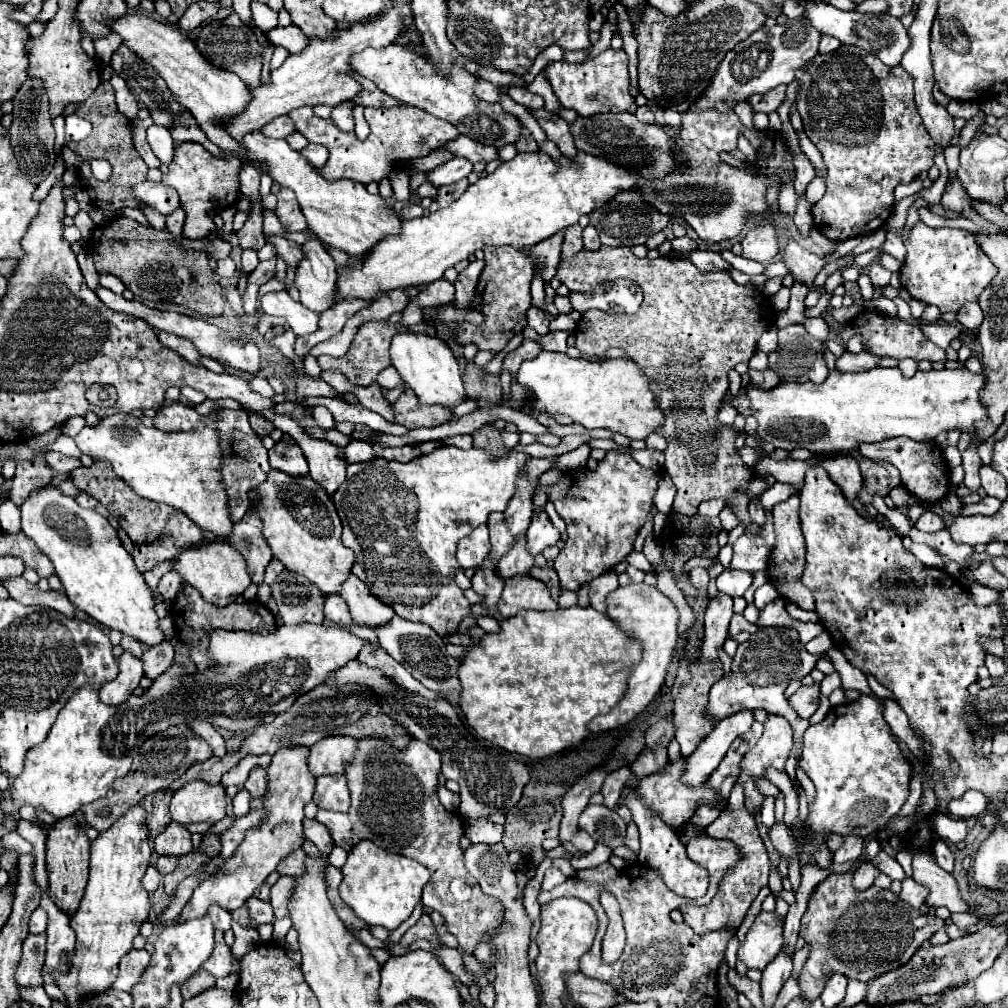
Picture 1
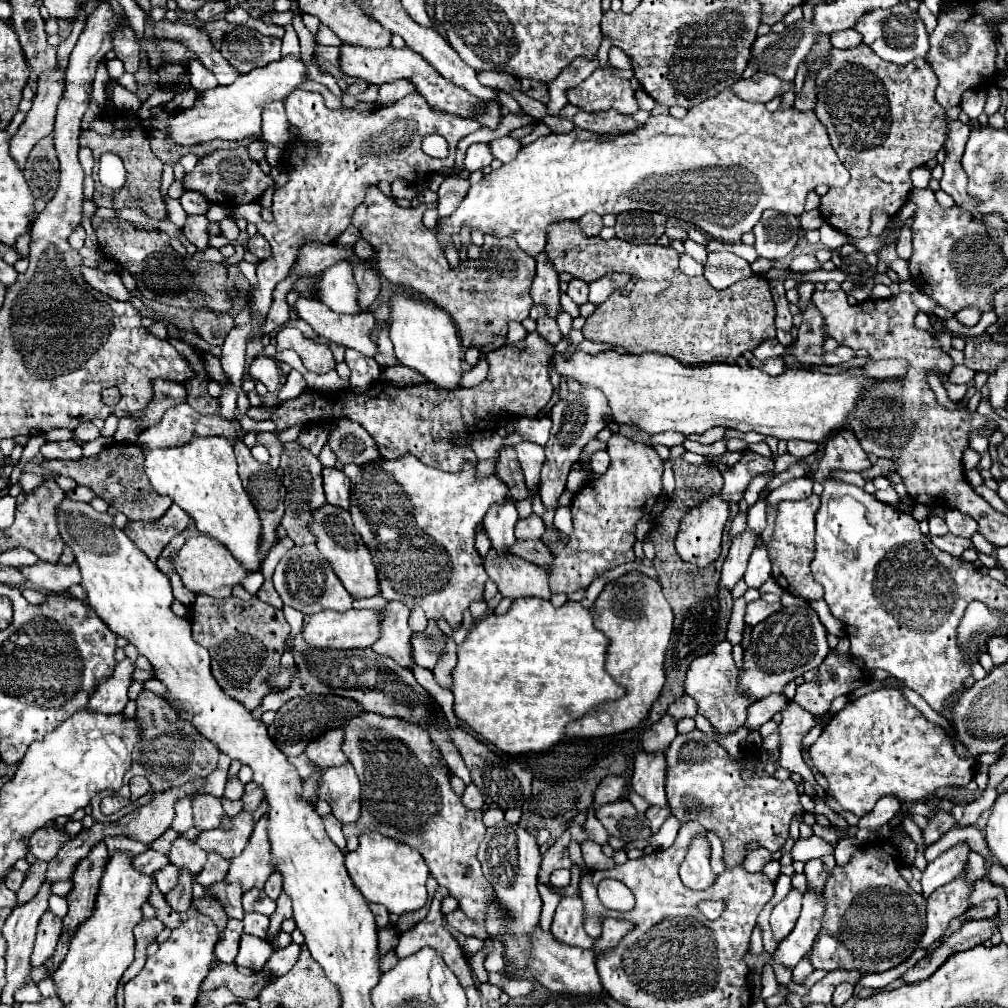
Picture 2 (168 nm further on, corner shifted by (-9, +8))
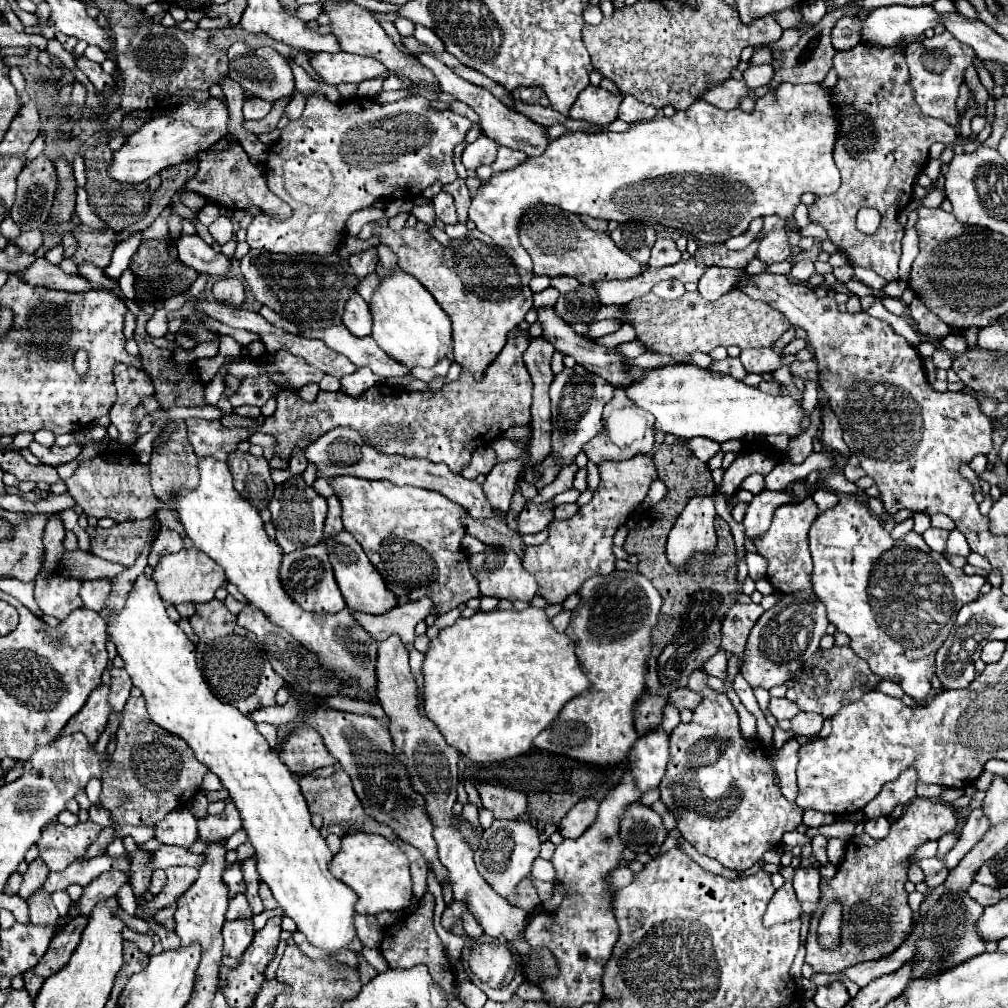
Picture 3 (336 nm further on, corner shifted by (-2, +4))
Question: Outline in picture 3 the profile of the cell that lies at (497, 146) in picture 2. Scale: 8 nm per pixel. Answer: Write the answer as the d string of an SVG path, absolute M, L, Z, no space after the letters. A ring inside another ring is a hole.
M499 147L497 159L491 163L491 169L495 173L501 173L501 171L507 171L507 169L521 165L525 159L527 159L525 153L519 153L519 151L513 151L513 149L507 149L507 147Z

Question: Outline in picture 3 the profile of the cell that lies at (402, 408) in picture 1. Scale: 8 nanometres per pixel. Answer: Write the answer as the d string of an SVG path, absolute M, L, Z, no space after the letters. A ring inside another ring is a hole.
M513 329L507 335L507 345L487 367L481 381L475 381L473 375L463 369L457 381L447 383L441 389L391 391L391 385L375 385L357 399L339 391L321 391L313 403L303 401L295 393L281 391L277 395L275 413L267 417L265 423L255 430L226 428L219 419L188 418L185 421L187 435L197 457L215 457L219 461L227 461L229 451L237 449L240 441L246 440L254 432L267 433L277 441L275 455L289 461L293 449L305 449L307 445L311 445L311 441L317 441L317 437L325 435L335 427L349 427L363 437L365 445L371 445L379 453L421 457L435 463L445 463L453 473L459 473L469 463L471 453L479 445L491 443L509 427L531 423L529 407L533 383L523 363L523 353L529 341L531 337L527 331ZM389 429L393 433L391 437Z

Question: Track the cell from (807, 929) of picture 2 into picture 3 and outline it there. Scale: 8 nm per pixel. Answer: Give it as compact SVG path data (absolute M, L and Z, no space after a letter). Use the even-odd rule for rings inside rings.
M797 867L793 877L795 893L801 901L803 915L811 917L819 905L819 869L817 867Z

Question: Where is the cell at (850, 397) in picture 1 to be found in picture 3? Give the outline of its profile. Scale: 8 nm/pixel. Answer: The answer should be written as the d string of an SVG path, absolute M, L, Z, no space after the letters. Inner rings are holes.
M687 363L663 369L633 369L631 373L635 377L641 373L643 379L625 387L625 393L635 405L655 415L657 431L683 439L707 437L717 443L749 435L787 433L789 437L797 437L801 431L801 417L805 417L805 411L787 393L769 395L729 375L715 377L709 371Z

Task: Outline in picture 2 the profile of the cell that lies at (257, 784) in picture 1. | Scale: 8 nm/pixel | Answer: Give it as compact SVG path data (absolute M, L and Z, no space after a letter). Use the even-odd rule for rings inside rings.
M250 781L244 789L244 795L242 795L242 801L244 801L244 809L246 811L254 811L260 801L262 801L262 789L258 789L258 785L254 785L254 781Z

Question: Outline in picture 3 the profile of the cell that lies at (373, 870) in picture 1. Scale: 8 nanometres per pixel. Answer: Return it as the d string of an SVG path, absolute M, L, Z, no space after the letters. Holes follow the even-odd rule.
M351 833L341 839L339 853L333 855L329 863L333 877L349 885L357 893L355 911L377 915L381 911L403 911L411 905L411 873L405 853L381 835L371 833Z

